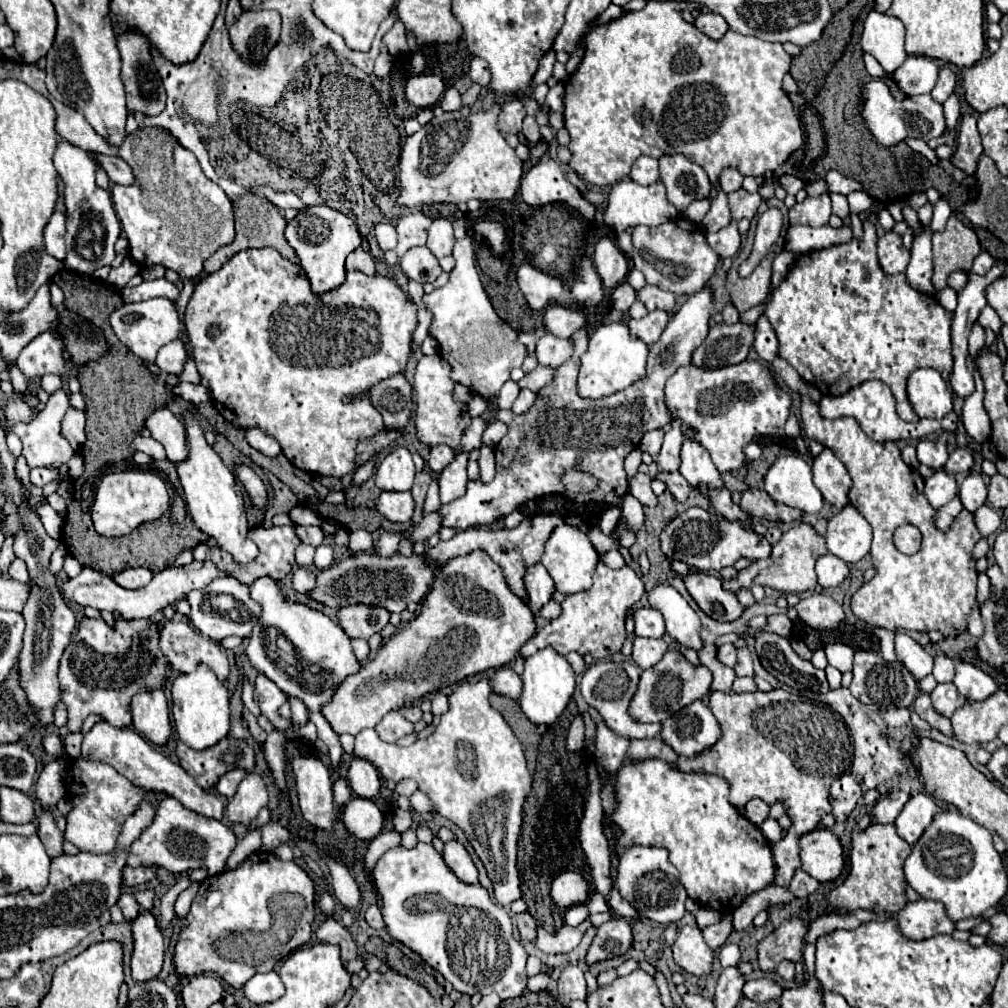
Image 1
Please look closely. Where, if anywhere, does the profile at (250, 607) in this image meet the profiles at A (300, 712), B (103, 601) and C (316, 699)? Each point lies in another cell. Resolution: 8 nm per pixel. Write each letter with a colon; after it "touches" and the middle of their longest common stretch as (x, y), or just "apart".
A: apart
B: touches (206, 585)
C: touches (261, 610)

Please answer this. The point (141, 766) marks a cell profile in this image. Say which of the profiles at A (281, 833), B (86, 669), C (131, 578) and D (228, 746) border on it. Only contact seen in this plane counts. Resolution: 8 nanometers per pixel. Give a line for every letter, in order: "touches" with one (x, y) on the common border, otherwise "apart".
A: apart
B: touches (115, 726)
C: apart
D: touches (193, 778)

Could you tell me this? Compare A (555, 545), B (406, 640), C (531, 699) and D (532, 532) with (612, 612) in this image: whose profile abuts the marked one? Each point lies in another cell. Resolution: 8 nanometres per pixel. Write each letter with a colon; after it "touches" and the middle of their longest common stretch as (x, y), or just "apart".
A: touches (591, 582)
B: touches (525, 642)
C: touches (546, 647)
D: apart

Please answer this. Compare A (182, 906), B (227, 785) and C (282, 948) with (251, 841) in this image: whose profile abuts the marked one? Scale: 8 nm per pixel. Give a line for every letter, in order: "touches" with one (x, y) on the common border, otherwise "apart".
A: apart
B: apart
C: touches (243, 861)

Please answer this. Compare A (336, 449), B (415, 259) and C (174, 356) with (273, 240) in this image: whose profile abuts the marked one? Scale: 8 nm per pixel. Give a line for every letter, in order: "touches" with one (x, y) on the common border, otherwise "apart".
A: touches (255, 248)
B: apart
C: apart

